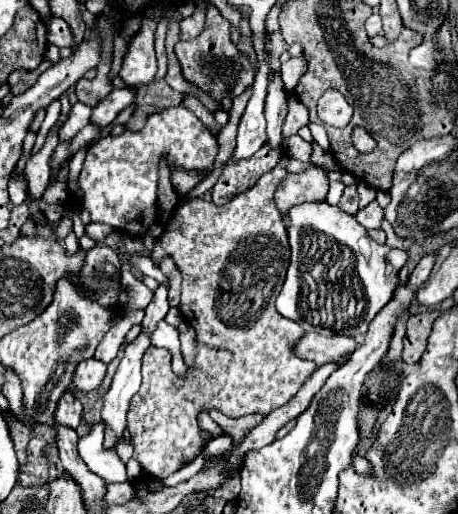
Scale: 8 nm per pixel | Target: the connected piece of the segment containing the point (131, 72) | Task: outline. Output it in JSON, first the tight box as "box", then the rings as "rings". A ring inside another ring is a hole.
{"box":[120,16,158,86],"rings":[[[144,16],[140,32],[136,36],[132,36],[128,54],[124,56],[124,64],[120,70],[120,78],[126,84],[140,86],[140,84],[148,84],[154,80],[154,74],[156,74],[156,54],[154,54],[156,24],[158,22],[148,20],[148,16]]]}

